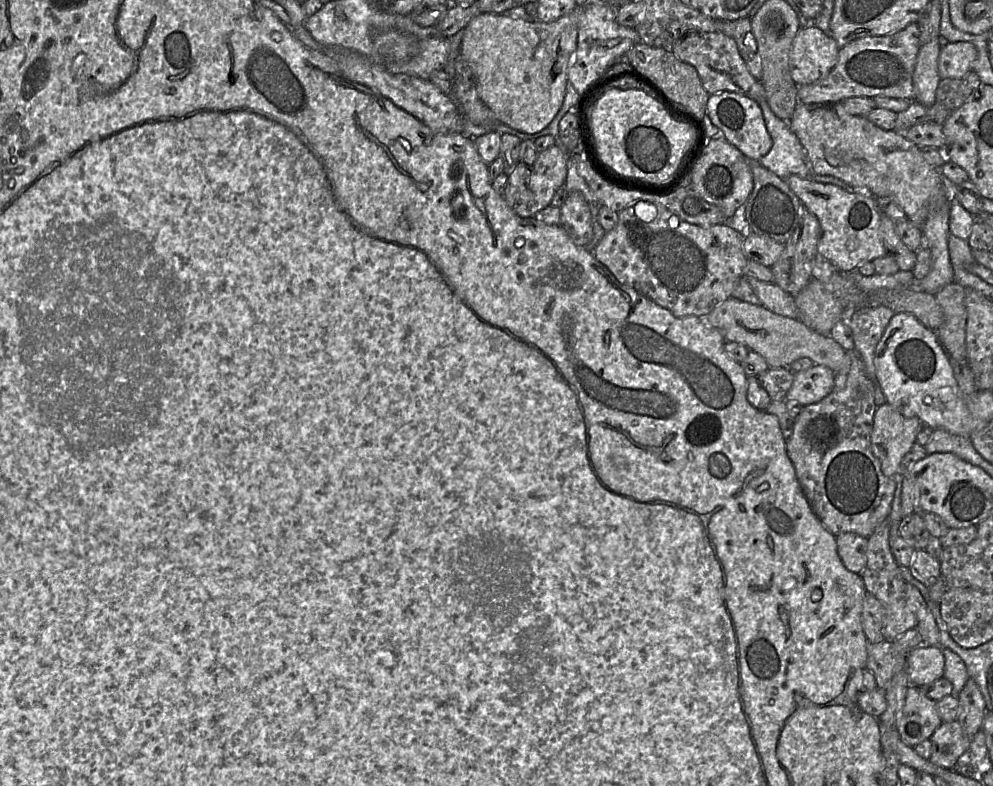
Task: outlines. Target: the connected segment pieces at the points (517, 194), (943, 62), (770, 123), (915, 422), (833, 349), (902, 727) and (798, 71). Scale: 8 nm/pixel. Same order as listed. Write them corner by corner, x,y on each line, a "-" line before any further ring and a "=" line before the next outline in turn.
557,146
538,153
531,165
520,162
508,176
508,184
504,192
504,199
509,207
520,217
534,217
537,212
551,204
552,198
566,181
567,161
563,151
=
967,41
948,42
942,47
938,57
938,74
943,78
961,78
972,70
977,58
976,47
=
766,100
757,103
762,110
767,131
773,142
771,150
759,160
759,163
784,180
791,175
811,179
811,174
814,172
806,166
804,147
788,123
771,111
=
889,404
879,406
873,419
871,450
887,477
899,473
900,464
916,442
923,425
918,417
905,417
=
730,297
707,315
706,322
719,330
726,341
742,344
750,351
761,355
766,360
769,368
789,367
794,361
804,357
811,359
814,364
827,366
835,373
851,364
851,354
831,337
810,329
799,319
775,314
762,305
754,305
=
910,685
905,703
897,714
895,728
904,744
914,747
929,739
941,725
936,702
928,698
921,687
=
816,26
801,28
790,52
790,74
797,86
825,79
838,61
836,40

